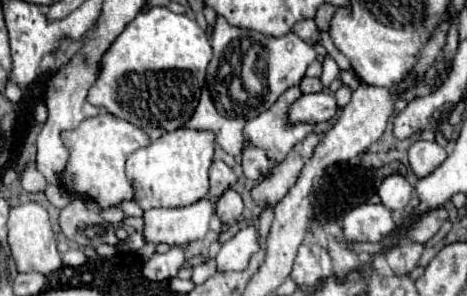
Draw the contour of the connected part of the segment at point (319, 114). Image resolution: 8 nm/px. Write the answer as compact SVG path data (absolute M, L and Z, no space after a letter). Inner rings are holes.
M331 93L301 95L287 109L289 123L321 123L331 121L339 113L335 97Z

